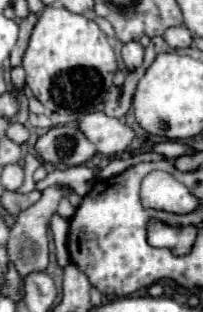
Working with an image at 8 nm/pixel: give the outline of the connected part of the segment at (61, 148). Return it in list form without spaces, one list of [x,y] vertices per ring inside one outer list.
[[[52,127],[36,143],[42,161],[58,167],[74,167],[86,163],[94,153],[94,145],[78,131],[78,127]]]

